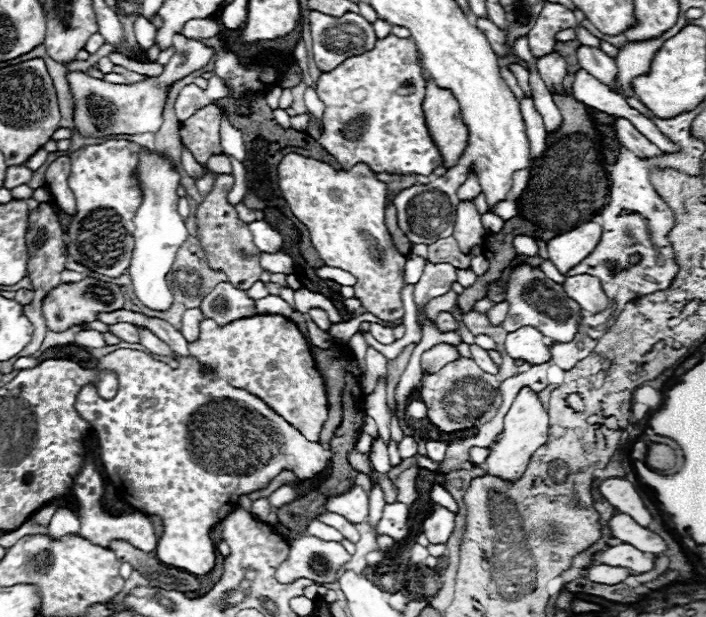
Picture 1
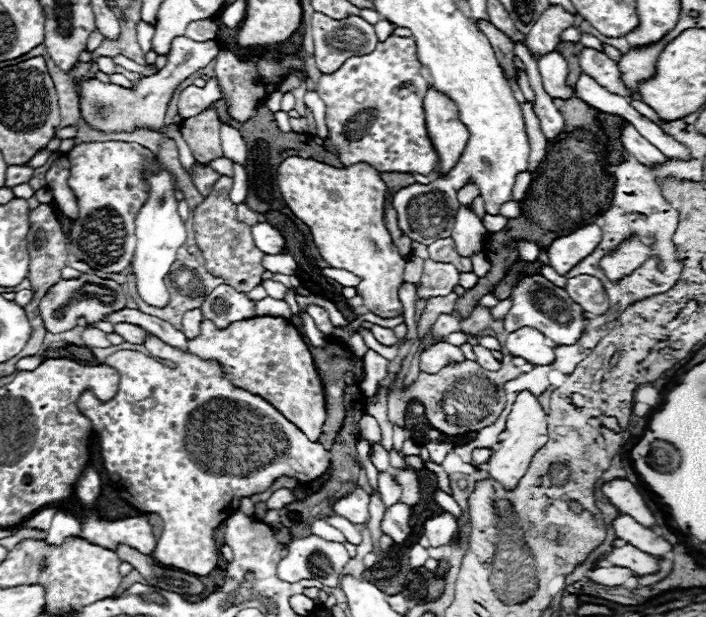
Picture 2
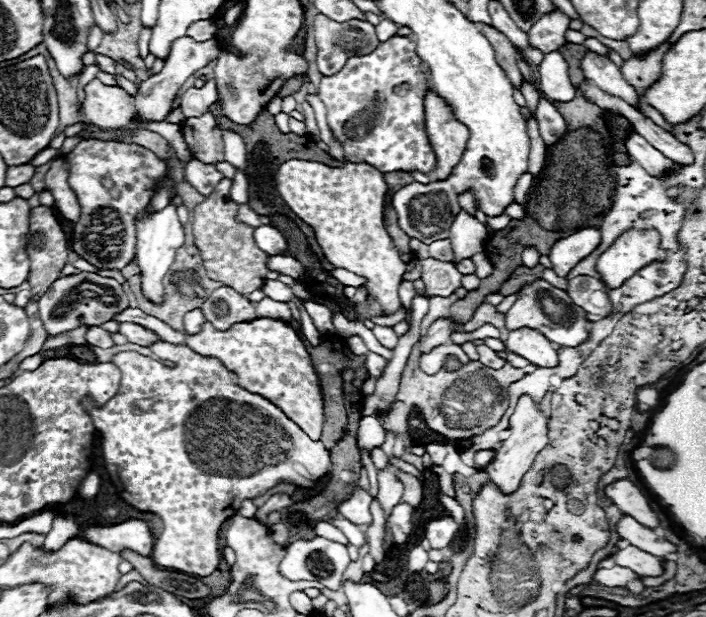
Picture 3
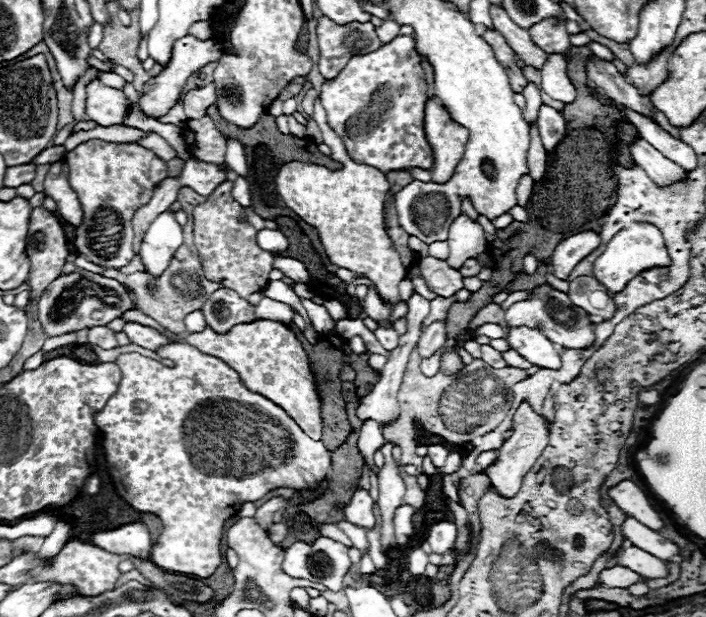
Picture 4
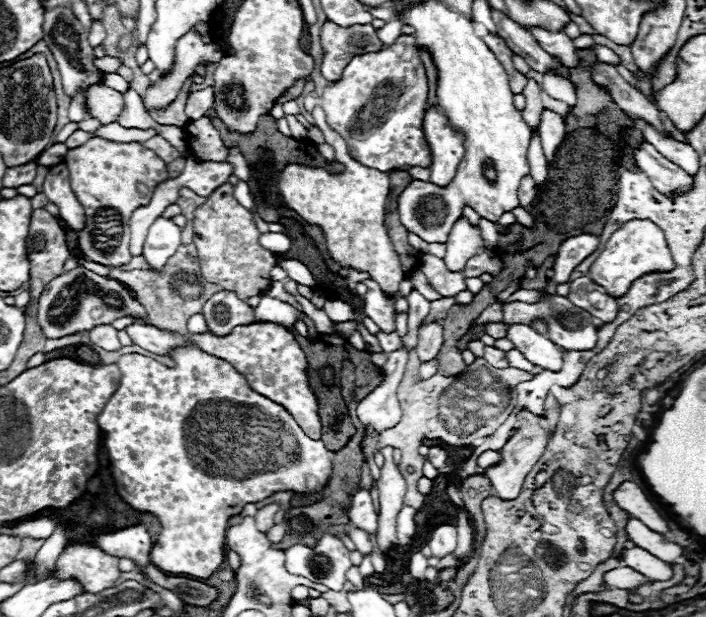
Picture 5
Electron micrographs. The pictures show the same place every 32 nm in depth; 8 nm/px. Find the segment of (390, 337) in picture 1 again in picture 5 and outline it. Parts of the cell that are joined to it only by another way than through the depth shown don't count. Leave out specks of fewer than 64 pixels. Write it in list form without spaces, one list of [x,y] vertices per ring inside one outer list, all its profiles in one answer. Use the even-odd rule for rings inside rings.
[[[380,332],[380,334],[378,334],[378,342],[380,342],[380,346],[382,346],[384,352],[394,352],[394,350],[400,350],[400,348],[404,346],[404,344],[402,344],[402,338],[400,338],[396,332],[392,332],[392,334]]]

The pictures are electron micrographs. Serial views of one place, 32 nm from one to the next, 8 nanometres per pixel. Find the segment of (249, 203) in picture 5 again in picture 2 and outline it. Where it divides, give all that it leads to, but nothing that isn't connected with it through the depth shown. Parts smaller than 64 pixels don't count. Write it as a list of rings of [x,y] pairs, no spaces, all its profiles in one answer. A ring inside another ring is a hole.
[[[234,164],[234,188],[230,190],[230,200],[234,204],[242,204],[246,202],[246,196],[248,196],[248,176],[246,176],[246,170],[238,164]]]

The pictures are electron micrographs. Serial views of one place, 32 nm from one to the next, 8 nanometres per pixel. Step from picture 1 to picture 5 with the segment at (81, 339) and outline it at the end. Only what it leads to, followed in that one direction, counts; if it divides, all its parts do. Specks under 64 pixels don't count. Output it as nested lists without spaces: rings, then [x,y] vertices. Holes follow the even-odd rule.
[[[102,324],[102,326],[96,326],[92,332],[90,332],[90,342],[108,350],[108,352],[114,352],[114,350],[120,350],[122,344],[118,340],[118,330],[112,326],[112,324]]]

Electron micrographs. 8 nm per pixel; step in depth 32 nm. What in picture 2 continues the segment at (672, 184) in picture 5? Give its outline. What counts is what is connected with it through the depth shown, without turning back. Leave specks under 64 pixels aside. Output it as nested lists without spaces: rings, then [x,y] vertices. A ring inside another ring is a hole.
[[[626,124],[622,130],[622,144],[640,164],[648,168],[666,162],[666,156],[658,148],[654,148],[644,136],[640,136],[630,124]]]

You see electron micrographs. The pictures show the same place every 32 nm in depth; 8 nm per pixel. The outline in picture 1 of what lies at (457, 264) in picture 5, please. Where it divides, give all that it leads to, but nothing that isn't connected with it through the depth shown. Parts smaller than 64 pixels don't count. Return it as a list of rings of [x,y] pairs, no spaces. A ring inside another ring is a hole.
[[[460,202],[456,208],[456,222],[452,236],[458,242],[460,252],[468,254],[470,248],[482,246],[486,238],[486,228],[480,222],[480,214],[474,208],[474,202]]]

